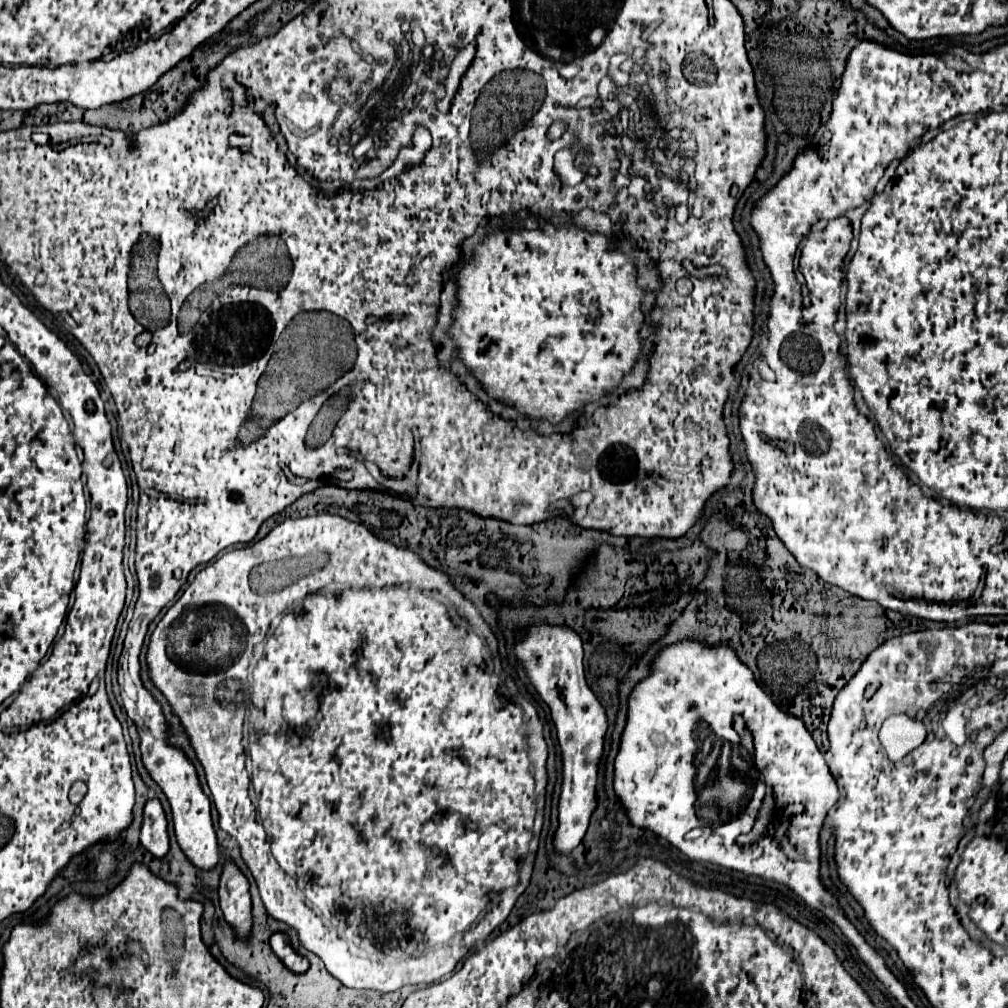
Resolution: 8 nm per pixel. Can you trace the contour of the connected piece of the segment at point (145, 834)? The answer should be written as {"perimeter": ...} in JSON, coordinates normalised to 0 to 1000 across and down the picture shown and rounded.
{"perimeter":[[[148,793],[142,807],[140,820],[140,838],[156,852],[162,852],[168,844],[168,828],[166,828],[166,813],[158,793]]]}

